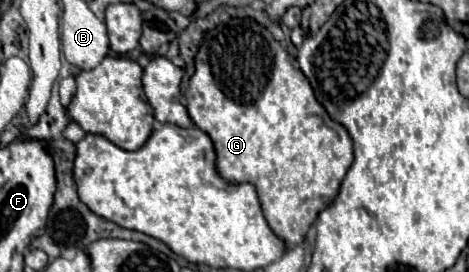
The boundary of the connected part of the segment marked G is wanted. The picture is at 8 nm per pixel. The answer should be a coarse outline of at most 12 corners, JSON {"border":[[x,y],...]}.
{"border":[[266,27],[204,37],[186,89],[216,171],[294,249],[352,141]]}

